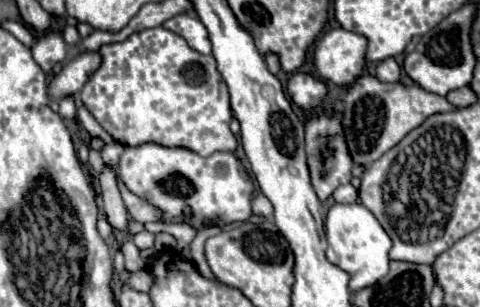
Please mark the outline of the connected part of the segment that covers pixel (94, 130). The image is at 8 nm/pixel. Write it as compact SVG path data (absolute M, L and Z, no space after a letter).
M84 107L78 108L77 118L81 121L82 127L91 135L91 137L100 137L104 144L114 142L114 139L98 124L92 114Z

